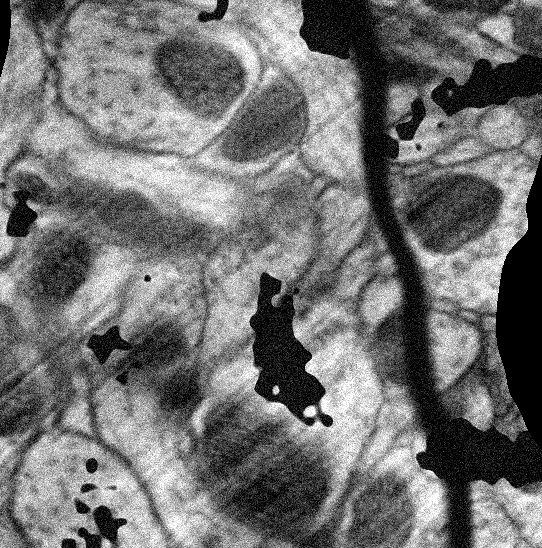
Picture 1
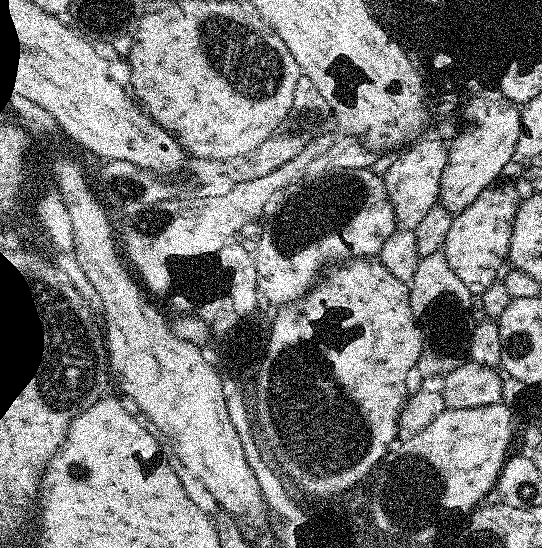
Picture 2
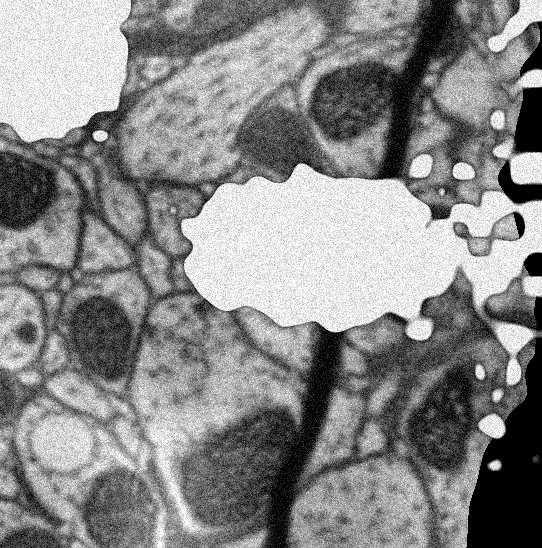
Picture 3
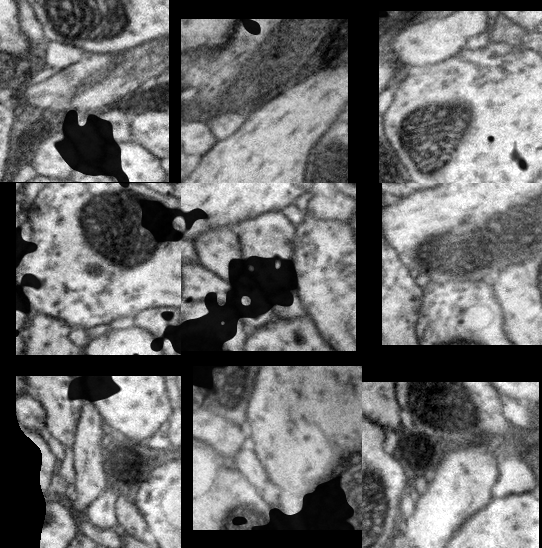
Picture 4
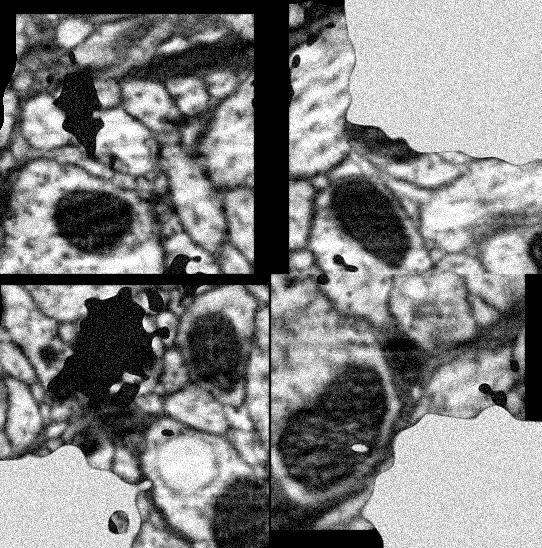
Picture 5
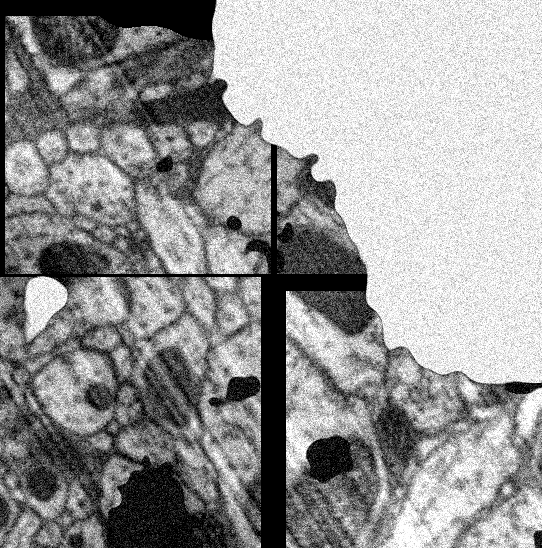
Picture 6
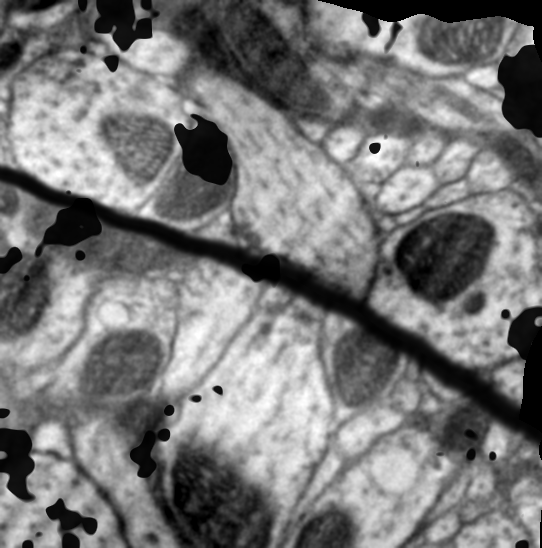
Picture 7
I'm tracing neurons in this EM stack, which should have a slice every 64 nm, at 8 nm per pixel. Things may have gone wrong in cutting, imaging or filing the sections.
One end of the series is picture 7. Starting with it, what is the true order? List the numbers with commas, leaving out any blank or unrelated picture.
7, 4, 1, 3, 5, 6, 2

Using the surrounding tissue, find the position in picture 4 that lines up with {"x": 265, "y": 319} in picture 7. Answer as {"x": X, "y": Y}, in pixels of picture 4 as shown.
{"x": 302, "y": 332}

